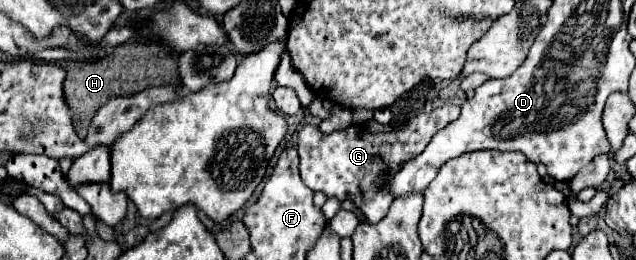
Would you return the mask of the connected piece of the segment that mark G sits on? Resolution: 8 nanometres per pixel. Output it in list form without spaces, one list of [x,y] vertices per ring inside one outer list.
[[[445,103],[429,113],[419,113],[413,119],[405,121],[403,127],[397,127],[389,133],[369,133],[357,125],[349,125],[343,131],[335,131],[331,135],[321,135],[315,125],[305,125],[299,133],[299,171],[303,183],[321,191],[327,197],[335,197],[339,201],[353,201],[357,209],[365,215],[367,223],[379,223],[393,203],[391,195],[391,175],[399,171],[409,159],[423,153],[431,137],[447,127],[451,121],[459,117],[459,107]]]

